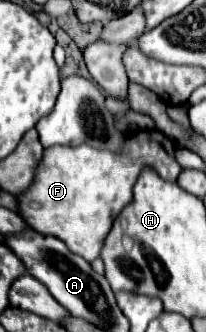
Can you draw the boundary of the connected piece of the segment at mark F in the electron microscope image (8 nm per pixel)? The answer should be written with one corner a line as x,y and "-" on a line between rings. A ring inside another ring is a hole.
156,129
130,135
122,153
94,149
86,143
78,147
44,149
34,175
34,183
16,195
18,213
34,231
52,235
64,241
72,253
84,257
86,261
94,261
100,257
102,241
110,231
114,217
124,209
124,205
132,201
132,187
142,167
150,165
160,173
162,179
176,181
182,167
176,163
174,153
175,142
-
148,137
159,143
148,141

